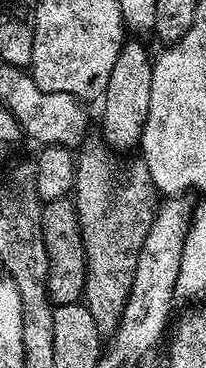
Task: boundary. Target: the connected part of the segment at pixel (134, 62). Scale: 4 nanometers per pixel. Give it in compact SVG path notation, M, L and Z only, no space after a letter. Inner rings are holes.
M126 40L121 45L119 56L115 56L115 68L111 68L111 77L107 79L107 88L100 99L101 131L100 137L105 145L118 152L129 152L141 141L141 133L151 108L151 80L153 79L153 61L151 53L141 42Z

